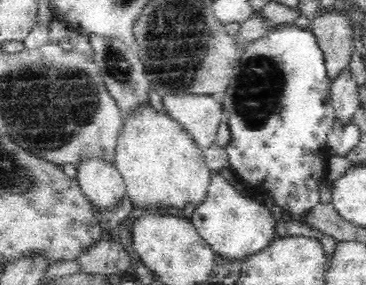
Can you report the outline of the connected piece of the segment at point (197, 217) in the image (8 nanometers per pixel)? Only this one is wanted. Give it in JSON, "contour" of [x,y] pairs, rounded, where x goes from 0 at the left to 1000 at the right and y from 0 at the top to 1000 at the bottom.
{"contour":[[[579,607],[563,684],[536,723],[514,733],[514,751],[546,832],[585,877],[623,905],[667,905],[694,884],[727,874],[751,832],[751,772],[727,712],[697,709],[650,674],[642,646],[628,646],[612,618]]]}

